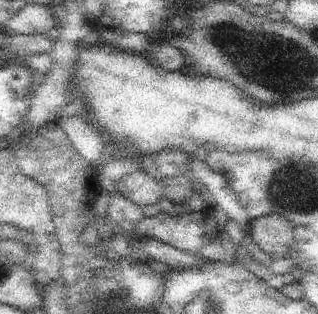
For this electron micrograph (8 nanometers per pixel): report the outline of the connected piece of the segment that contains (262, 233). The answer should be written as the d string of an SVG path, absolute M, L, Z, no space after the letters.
M270 213L253 219L249 233L272 261L287 258L295 243L292 223L278 213Z

